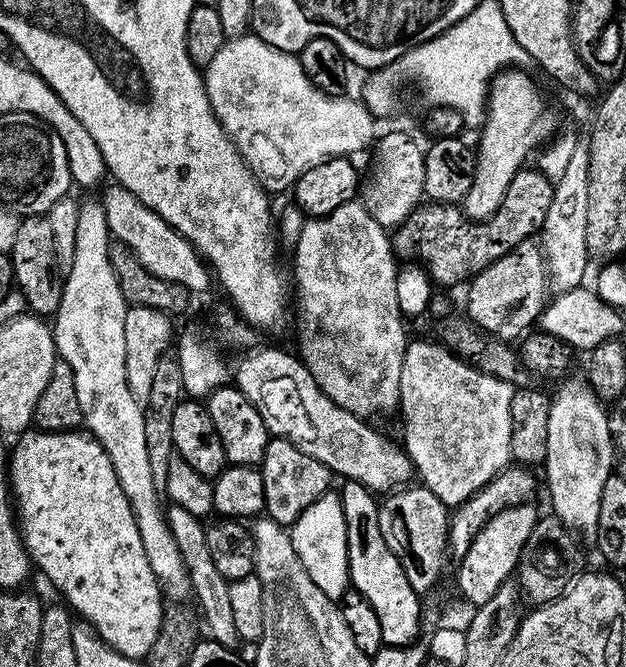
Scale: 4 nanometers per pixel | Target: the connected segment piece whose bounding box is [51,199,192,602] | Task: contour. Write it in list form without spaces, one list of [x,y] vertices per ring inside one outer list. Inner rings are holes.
[[[99,199],[83,201],[78,210],[78,226],[75,227],[74,262],[66,269],[62,280],[64,289],[60,305],[51,325],[56,340],[59,359],[74,370],[74,387],[78,394],[78,406],[82,406],[83,427],[106,450],[118,474],[122,494],[130,502],[134,522],[138,526],[138,538],[142,538],[142,550],[146,550],[146,562],[154,570],[165,597],[180,602],[192,590],[192,583],[170,534],[165,511],[160,508],[161,489],[154,486],[150,474],[150,457],[146,450],[146,422],[141,401],[130,394],[126,382],[126,314],[129,303],[118,286],[116,271],[110,255],[110,233],[106,226],[106,210]]]

